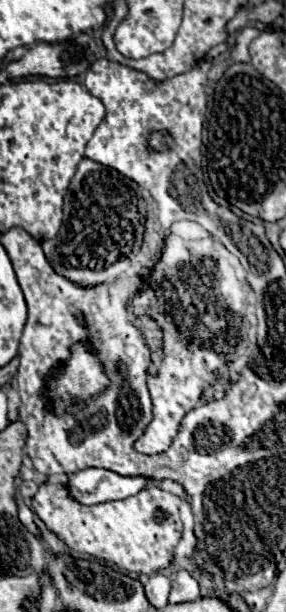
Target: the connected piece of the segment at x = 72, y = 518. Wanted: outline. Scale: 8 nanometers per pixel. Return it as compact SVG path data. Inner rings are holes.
M45 480L39 486L39 492L31 500L33 512L47 524L51 532L55 532L71 550L91 554L93 558L115 562L121 570L153 574L161 568L171 566L173 548L181 538L181 518L179 518L181 498L161 490L159 486L145 488L139 493L119 500L119 502L103 502L95 506L85 506L73 496L69 496L69 488L65 482ZM155 510L165 510L169 516L163 522L155 522Z

